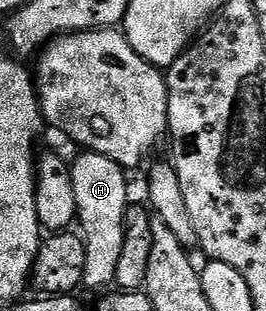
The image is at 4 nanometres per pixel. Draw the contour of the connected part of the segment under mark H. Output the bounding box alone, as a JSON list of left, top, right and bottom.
[70,152,129,288]

